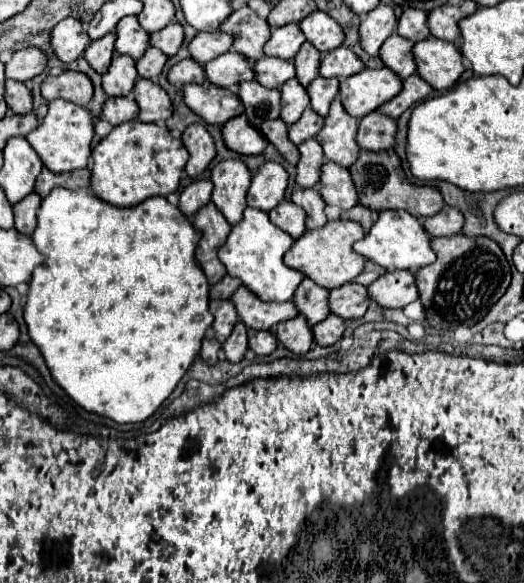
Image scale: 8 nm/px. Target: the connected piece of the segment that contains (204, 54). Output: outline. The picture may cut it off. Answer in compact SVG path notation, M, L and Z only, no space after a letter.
M215 31L215 33L197 33L197 37L189 43L191 57L199 63L207 63L215 59L217 55L229 51L233 47L235 37L225 31Z

